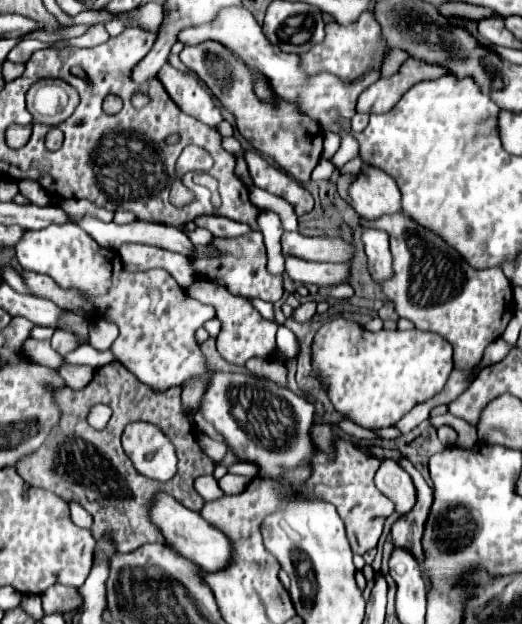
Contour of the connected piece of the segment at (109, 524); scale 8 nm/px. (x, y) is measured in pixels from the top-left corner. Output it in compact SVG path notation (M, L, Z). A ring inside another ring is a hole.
M114 360L98 368L94 372L94 380L86 388L72 390L64 386L52 390L52 394L58 402L60 426L50 432L50 438L46 438L46 442L34 450L34 454L28 454L22 458L22 462L16 462L18 474L28 484L42 486L58 494L68 504L78 502L84 506L84 510L88 510L94 518L94 526L90 528L92 536L96 540L108 536L116 544L118 552L132 552L148 542L166 544L160 530L148 520L148 504L152 496L156 492L166 492L178 498L178 502L186 508L200 510L204 500L194 490L194 480L200 474L212 474L216 466L196 444L194 430L186 420L186 412L180 402L180 390L170 388L168 392L156 394L148 386L140 384L118 360ZM98 402L112 408L112 418L104 430L94 430L86 422L86 412ZM138 420L156 422L156 426L170 438L170 442L174 442L178 454L178 474L170 482L154 482L138 474L130 458L124 454L120 444L122 430L126 424Z

